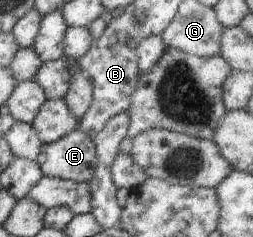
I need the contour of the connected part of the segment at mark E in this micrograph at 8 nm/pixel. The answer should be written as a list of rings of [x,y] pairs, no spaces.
[[[73,130],[57,142],[42,143],[36,161],[43,176],[88,183],[96,169],[95,143],[83,131]]]

